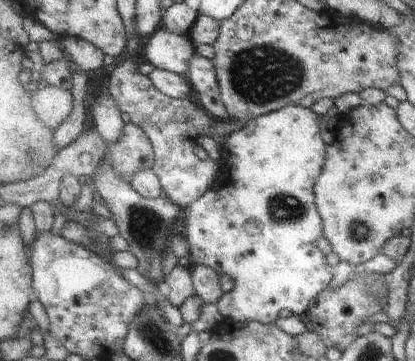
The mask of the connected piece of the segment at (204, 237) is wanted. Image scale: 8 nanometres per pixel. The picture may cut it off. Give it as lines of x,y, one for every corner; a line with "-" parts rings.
287,105
282,109
267,113
266,115
250,120
245,126
242,126
230,135
224,141
220,165
224,169
221,181
218,185
208,191
200,199
196,199
191,205
183,209
184,218
180,223
180,232
185,239
189,259
192,266
204,266
215,269
219,275
230,275
235,281
234,289
231,292
225,292
217,303
220,313
227,321
239,322
246,324
248,322
260,322
263,324
274,324
276,319
283,314
295,314
302,316
311,307
314,300
326,290
334,277
334,268
327,262
327,255
324,255
316,241
323,236
323,217
320,215
319,206
316,205
316,195
314,195
314,185
324,169
327,161
327,144
324,143
320,135
320,116
314,113
312,109
301,105

